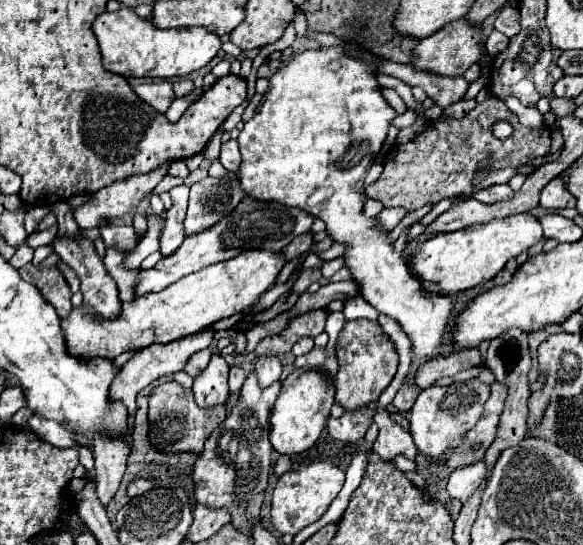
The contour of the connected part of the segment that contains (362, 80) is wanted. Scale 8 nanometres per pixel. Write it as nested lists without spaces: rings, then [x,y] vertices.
[[[332,45],[332,47],[326,47],[326,49],[306,49],[302,53],[298,53],[294,59],[290,59],[286,65],[282,65],[272,77],[270,77],[270,87],[268,91],[264,93],[262,97],[262,105],[258,107],[258,111],[254,113],[254,117],[250,121],[244,123],[244,129],[240,131],[240,137],[238,137],[238,143],[240,143],[240,153],[242,153],[242,165],[238,169],[238,175],[240,175],[240,183],[242,183],[242,189],[258,199],[258,201],[282,201],[282,205],[290,205],[290,207],[298,207],[306,213],[310,213],[312,217],[316,219],[322,219],[326,223],[326,233],[328,237],[334,241],[334,243],[342,243],[346,245],[346,251],[342,255],[344,259],[344,267],[350,269],[350,279],[358,285],[358,293],[372,305],[376,307],[380,313],[396,319],[402,329],[408,333],[410,341],[412,341],[412,351],[414,355],[420,355],[420,357],[436,357],[442,343],[444,343],[444,337],[446,337],[446,323],[448,323],[448,317],[450,317],[450,311],[452,311],[452,301],[450,297],[446,295],[438,295],[438,293],[426,293],[426,289],[422,289],[422,285],[418,285],[418,279],[410,273],[410,267],[406,265],[406,261],[400,257],[400,253],[394,251],[394,239],[390,239],[390,231],[386,231],[378,217],[364,217],[362,209],[364,209],[364,195],[362,195],[362,187],[364,187],[364,177],[374,161],[374,157],[378,155],[386,135],[388,135],[388,127],[392,123],[392,119],[398,115],[390,103],[384,99],[384,95],[380,93],[380,83],[376,81],[376,65],[374,63],[366,63],[366,61],[358,61],[358,57],[352,57],[352,53],[348,51],[346,45]]]

